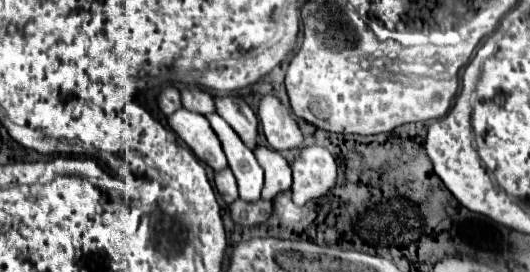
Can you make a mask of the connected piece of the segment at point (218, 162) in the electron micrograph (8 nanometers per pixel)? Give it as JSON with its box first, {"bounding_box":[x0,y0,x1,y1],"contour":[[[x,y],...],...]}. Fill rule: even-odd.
{"bounding_box":[169,108,227,170],"contour":[[[181,108],[169,116],[169,126],[181,140],[187,142],[187,146],[201,162],[209,164],[213,170],[227,168],[227,158],[221,148],[221,142],[205,116]]]}

